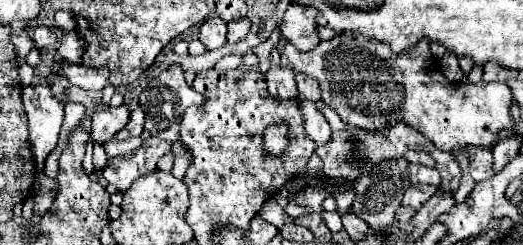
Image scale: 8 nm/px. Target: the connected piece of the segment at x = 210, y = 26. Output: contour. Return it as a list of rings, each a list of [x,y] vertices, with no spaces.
[[[210,17],[200,25],[200,37],[198,37],[206,49],[218,49],[226,43],[226,23],[220,17]]]

